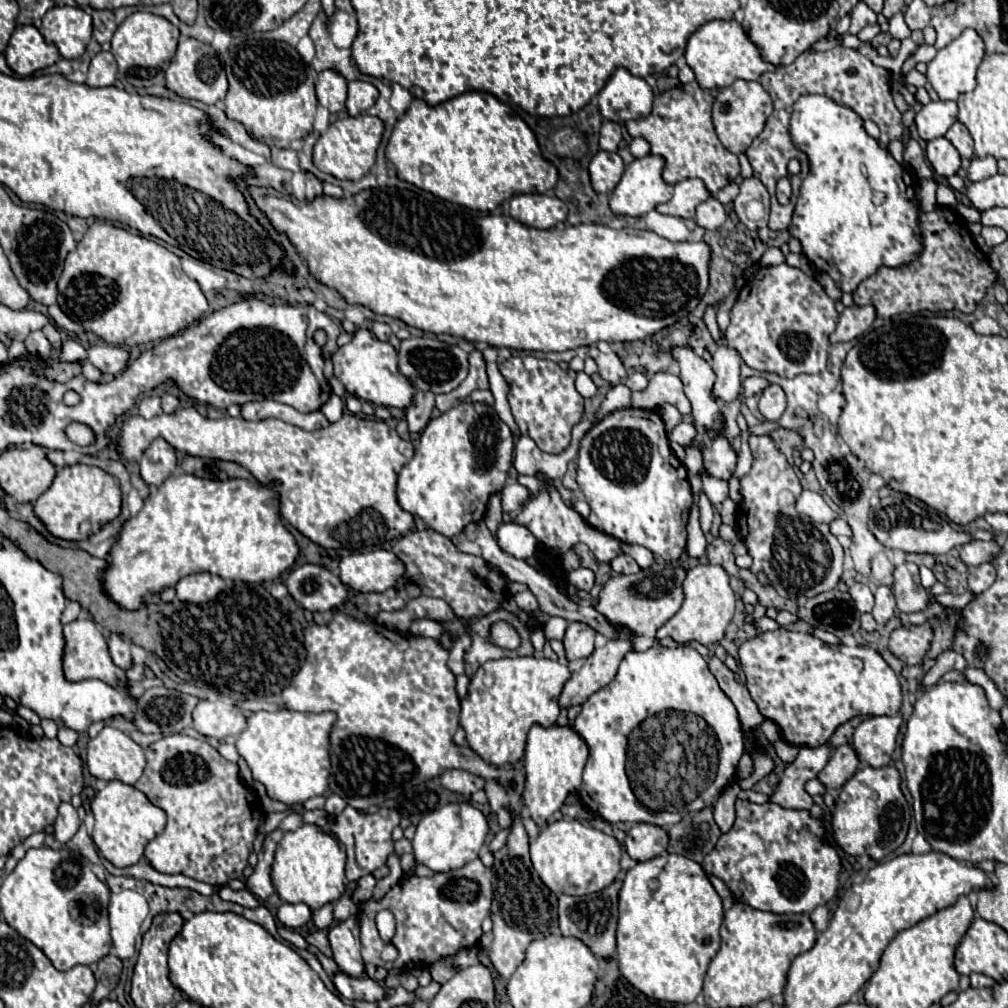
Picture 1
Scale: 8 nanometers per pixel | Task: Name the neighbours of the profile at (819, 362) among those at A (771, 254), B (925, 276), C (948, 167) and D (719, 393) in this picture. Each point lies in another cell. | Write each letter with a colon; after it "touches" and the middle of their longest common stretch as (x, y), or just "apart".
A: touches (772, 265)
B: apart
C: apart
D: touches (734, 349)

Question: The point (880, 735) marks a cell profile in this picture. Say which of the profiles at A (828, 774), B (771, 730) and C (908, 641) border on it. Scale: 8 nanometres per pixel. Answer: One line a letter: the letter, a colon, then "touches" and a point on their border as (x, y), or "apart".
A: touches (856, 753)
B: apart
C: apart

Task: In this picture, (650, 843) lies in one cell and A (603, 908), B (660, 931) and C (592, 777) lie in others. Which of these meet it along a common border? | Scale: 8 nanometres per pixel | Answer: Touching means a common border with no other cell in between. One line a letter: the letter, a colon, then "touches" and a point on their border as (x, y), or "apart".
A: apart
B: touches (650, 858)
C: touches (648, 822)

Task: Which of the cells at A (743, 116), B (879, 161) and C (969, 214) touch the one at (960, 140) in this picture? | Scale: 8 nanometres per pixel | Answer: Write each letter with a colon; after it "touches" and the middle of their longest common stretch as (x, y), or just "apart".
A: apart
B: apart
C: apart

